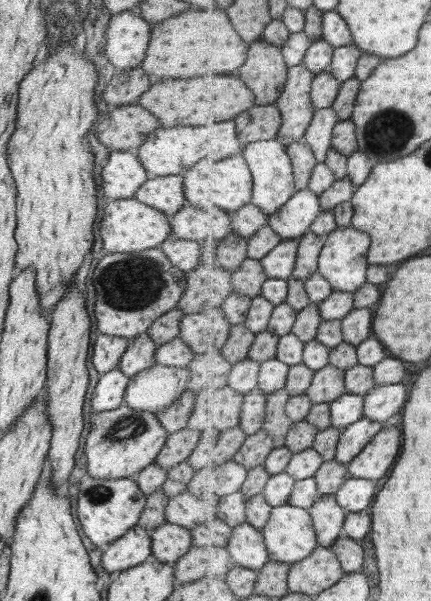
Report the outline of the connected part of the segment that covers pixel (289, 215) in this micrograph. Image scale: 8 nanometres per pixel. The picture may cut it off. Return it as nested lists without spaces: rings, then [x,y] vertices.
[[[310,187],[298,191],[289,203],[270,216],[270,224],[287,239],[306,236],[325,211],[322,194]]]

